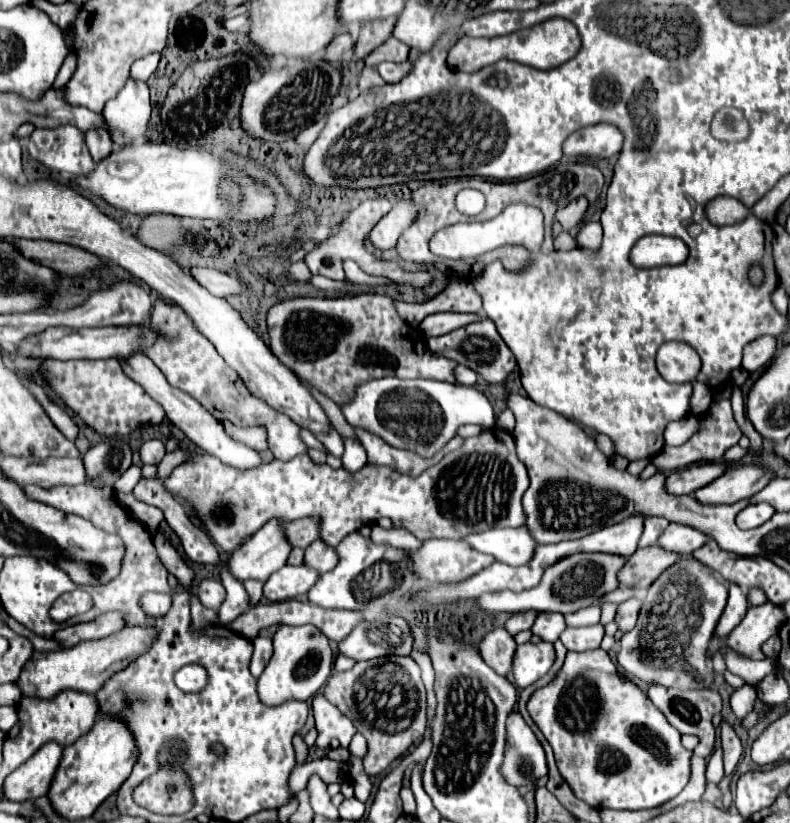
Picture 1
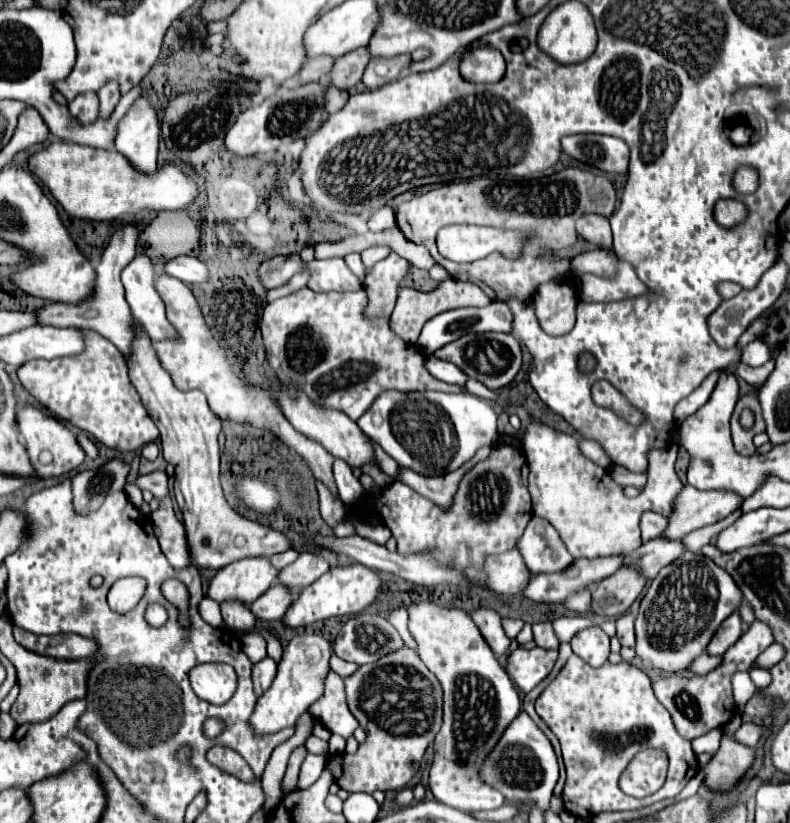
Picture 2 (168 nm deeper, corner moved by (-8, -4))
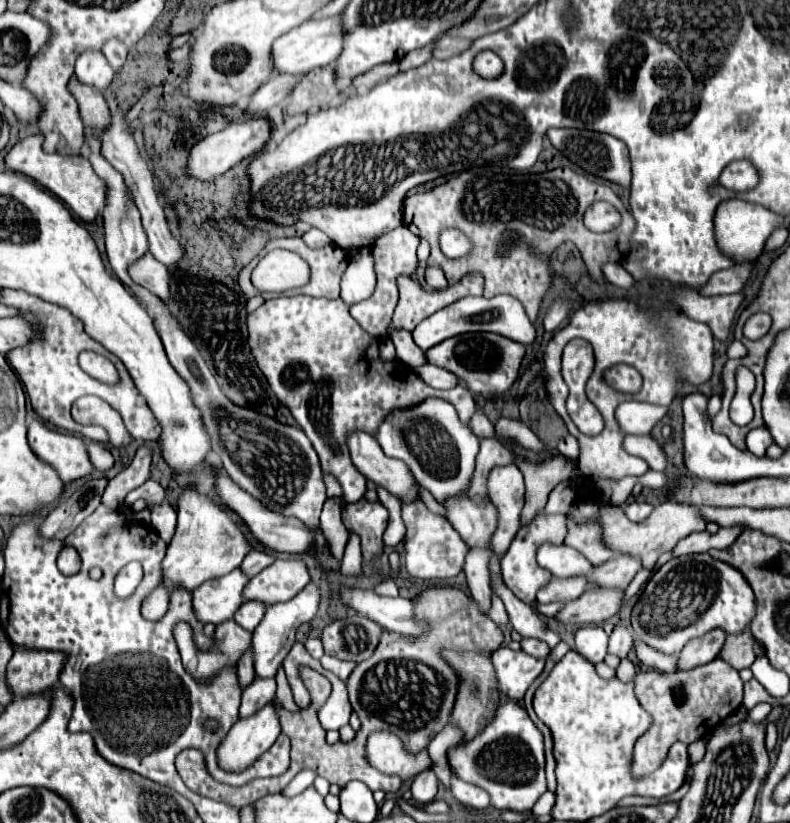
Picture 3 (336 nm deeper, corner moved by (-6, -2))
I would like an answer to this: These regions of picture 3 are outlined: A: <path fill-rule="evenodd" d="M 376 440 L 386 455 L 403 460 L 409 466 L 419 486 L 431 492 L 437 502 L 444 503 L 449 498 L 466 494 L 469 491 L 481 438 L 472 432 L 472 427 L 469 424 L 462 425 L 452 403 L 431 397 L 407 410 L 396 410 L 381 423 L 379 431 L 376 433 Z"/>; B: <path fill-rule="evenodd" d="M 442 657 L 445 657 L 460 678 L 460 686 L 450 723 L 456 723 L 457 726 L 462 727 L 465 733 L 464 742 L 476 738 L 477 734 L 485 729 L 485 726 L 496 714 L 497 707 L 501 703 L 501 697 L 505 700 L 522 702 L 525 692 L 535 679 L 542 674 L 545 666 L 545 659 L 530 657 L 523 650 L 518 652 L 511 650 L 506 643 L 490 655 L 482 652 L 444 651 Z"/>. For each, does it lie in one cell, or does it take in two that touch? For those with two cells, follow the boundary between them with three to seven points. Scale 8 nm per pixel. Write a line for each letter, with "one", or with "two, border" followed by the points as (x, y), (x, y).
A: one
B: two, border (490, 655), (497, 688), (501, 696)

